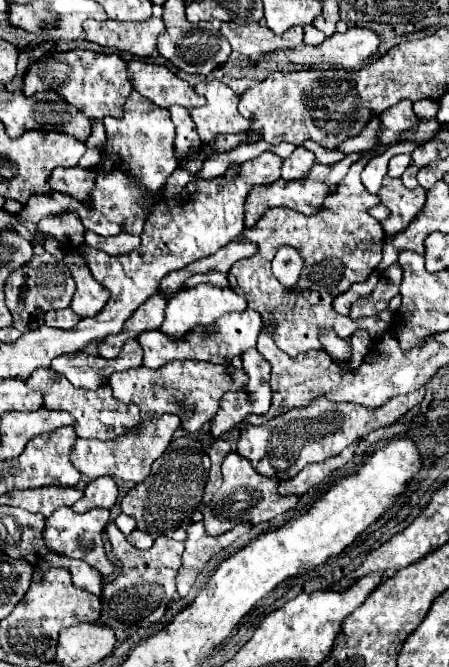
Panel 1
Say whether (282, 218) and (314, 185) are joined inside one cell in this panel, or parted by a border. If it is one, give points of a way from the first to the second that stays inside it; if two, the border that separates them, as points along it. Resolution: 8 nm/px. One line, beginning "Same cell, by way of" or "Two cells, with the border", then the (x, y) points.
Two cells, with the border (263, 217), (264, 213), (266, 213), (268, 209), (273, 209), (274, 207), (285, 207), (303, 213), (307, 216), (313, 215)

